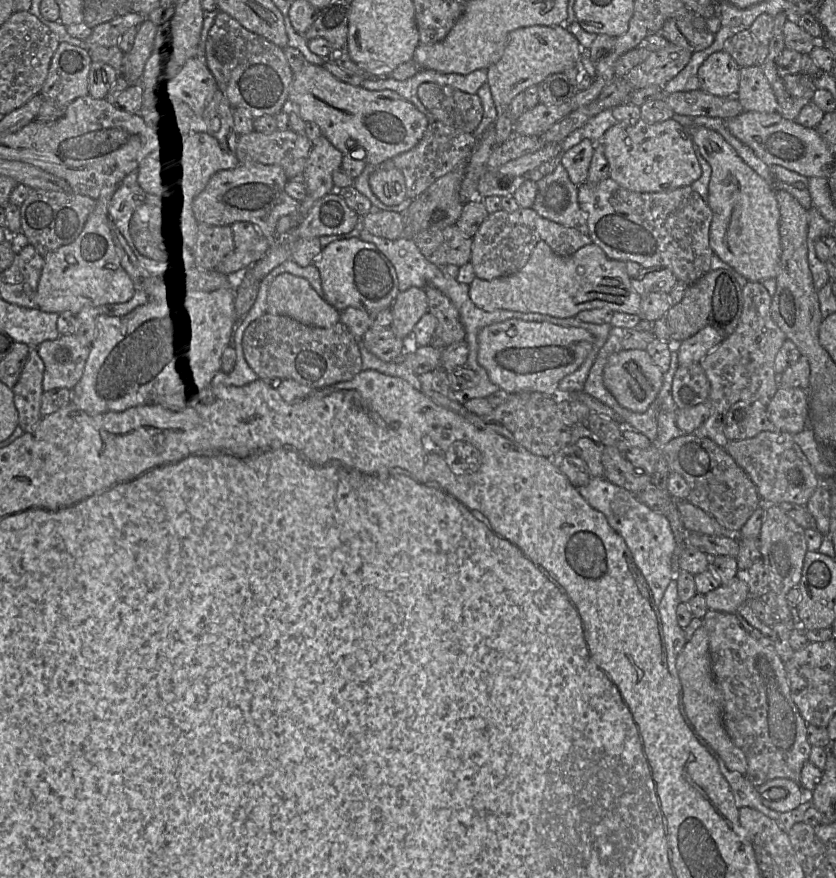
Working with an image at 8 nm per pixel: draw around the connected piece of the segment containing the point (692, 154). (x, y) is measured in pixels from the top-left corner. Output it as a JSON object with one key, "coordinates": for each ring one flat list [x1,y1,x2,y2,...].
{"coordinates":[[674,119,660,123,647,123,640,120,636,124,628,122,615,123,607,130,600,141,607,158,610,178,625,189,640,193,668,192,678,188,691,186,702,175,702,169,696,154,690,129,683,127]]}

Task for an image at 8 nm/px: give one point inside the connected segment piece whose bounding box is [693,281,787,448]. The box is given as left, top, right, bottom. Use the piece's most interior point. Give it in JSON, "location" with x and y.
{"location":[742,367]}

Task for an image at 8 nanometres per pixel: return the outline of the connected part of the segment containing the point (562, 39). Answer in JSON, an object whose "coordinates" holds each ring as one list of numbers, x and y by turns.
{"coordinates":[[536,25,518,28,509,33,502,57,487,68,487,83,497,111,493,127,498,145,515,135,515,121,512,121,510,113,511,101,527,88,538,86,548,76,578,66,582,58,581,44,565,26]]}

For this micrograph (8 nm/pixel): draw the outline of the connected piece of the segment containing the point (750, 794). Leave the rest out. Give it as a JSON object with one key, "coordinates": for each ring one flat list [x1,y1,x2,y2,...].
{"coordinates":[[711,752,716,759,720,771,727,780,733,793,735,804,738,808,749,807,758,810,773,821,777,821,781,817,781,813,773,811,764,806,761,802,761,797,758,794,757,788,739,772,728,770,723,760,714,752]]}

